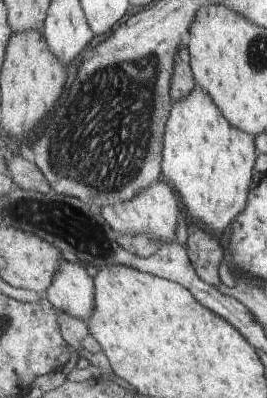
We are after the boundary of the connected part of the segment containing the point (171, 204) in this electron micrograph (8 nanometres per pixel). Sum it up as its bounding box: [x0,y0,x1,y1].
[100,178,180,244]

